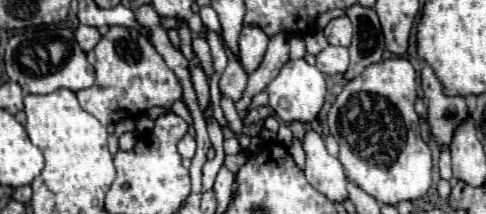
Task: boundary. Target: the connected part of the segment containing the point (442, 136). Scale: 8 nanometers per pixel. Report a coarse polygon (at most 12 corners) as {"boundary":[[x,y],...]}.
{"boundary":[[430,66],[422,70],[430,134],[450,146],[470,112],[462,96],[444,96]]}

